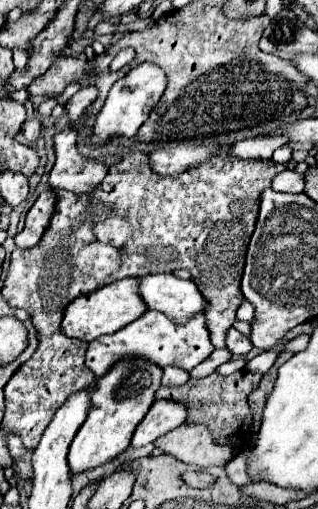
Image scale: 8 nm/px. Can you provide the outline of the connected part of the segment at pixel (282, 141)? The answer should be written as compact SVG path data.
M286 136L278 137L254 137L254 139L244 139L232 145L230 155L240 157L240 159L270 159L272 153L289 142Z

